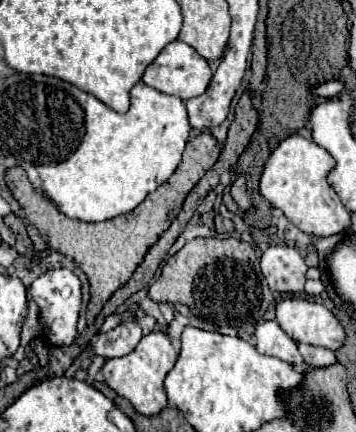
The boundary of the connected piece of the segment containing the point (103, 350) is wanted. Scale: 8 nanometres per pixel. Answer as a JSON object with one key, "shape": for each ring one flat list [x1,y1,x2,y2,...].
{"shape":[[127,320,109,332,97,334,95,342,87,350,91,356,103,356,105,360,121,358,121,356,127,356,129,352,133,352,133,348,139,344,141,336,143,334,141,334,139,324,135,320]]}

